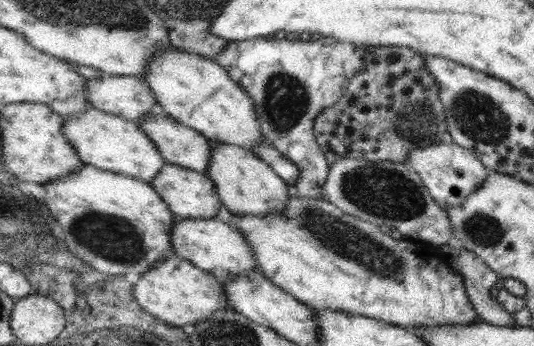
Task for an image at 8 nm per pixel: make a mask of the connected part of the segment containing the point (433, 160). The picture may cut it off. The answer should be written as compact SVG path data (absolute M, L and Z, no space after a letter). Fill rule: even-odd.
M452 142L431 144L426 148L415 148L407 156L407 164L413 167L430 196L443 206L457 207L463 200L477 191L488 176L485 166L470 152Z

